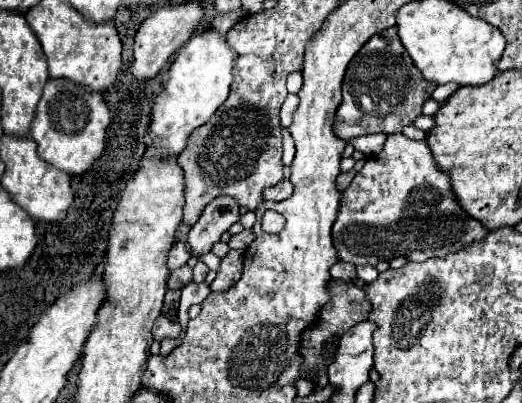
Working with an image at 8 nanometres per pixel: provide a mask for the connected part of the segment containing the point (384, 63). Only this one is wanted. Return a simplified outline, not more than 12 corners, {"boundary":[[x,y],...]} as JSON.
{"boundary":[[396,27],[346,69],[334,135],[400,133],[428,83]]}

